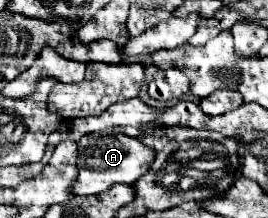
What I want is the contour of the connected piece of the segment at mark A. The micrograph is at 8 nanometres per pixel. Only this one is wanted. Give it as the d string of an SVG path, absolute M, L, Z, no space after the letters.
M83 136L79 140L79 160L77 160L77 168L79 168L79 176L71 188L73 194L101 194L103 190L109 190L113 184L133 184L137 178L141 178L151 162L155 160L155 152L147 146L143 146L143 142L139 138L131 138L131 136Z

